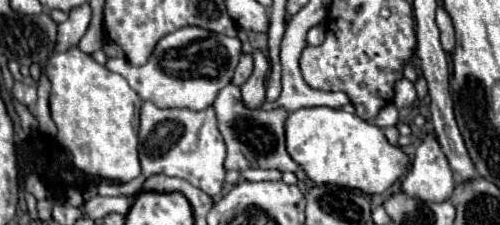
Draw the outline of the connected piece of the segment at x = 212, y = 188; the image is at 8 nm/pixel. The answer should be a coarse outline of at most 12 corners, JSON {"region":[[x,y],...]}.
{"region":[[140,109],[142,173],[98,195],[138,195],[180,177],[210,197],[226,147],[214,109]]}

